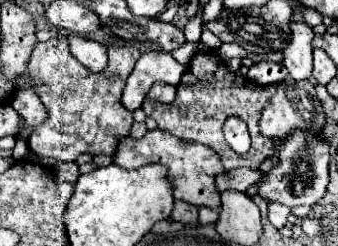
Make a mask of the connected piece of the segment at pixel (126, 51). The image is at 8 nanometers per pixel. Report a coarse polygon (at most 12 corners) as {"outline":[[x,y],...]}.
{"outline":[[66,37],[37,43],[22,75],[48,109],[33,153],[112,155],[134,123],[124,83],[140,57],[110,45],[106,69]]}

